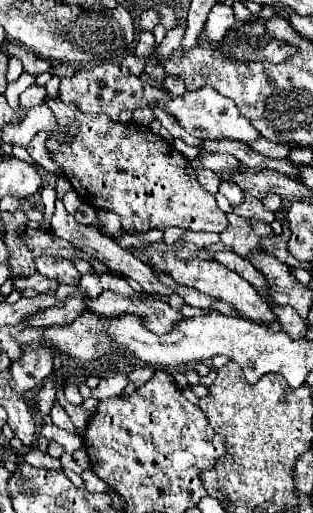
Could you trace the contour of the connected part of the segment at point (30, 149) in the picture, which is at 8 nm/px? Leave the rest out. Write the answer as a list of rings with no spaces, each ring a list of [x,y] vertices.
[[[46,131],[38,132],[29,143],[26,150],[36,164],[42,166],[48,172],[60,174],[61,171],[59,171],[59,167],[48,156],[45,146],[48,136],[49,133]]]

